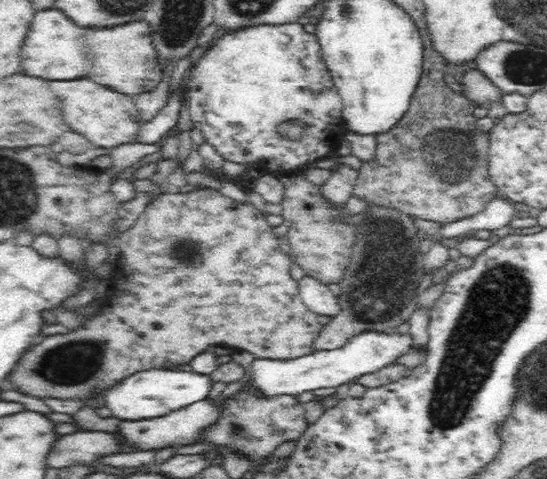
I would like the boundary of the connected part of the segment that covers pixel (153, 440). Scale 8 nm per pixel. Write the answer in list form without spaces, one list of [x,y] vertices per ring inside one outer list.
[[[204,400],[188,404],[184,408],[175,410],[168,416],[162,418],[156,418],[156,420],[148,420],[142,422],[130,422],[124,421],[121,426],[121,432],[126,434],[125,438],[129,441],[132,446],[136,446],[136,450],[146,448],[161,448],[168,447],[169,445],[190,445],[194,443],[196,438],[196,432],[200,430],[200,426],[206,426],[208,422],[212,422],[213,419],[217,418],[216,411],[217,404],[210,401]]]

